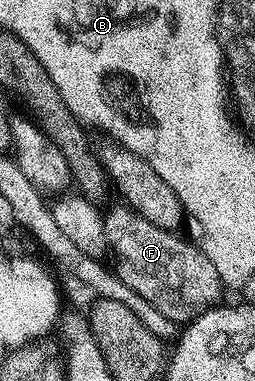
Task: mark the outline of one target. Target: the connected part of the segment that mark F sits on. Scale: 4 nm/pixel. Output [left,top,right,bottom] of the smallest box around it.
[105,207,223,322]

